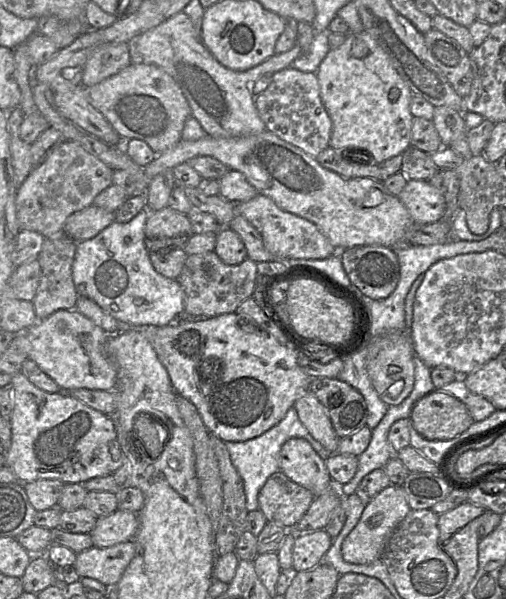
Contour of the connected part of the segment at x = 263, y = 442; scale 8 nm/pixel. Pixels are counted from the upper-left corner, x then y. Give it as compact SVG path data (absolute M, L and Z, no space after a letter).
M291 407L284 418L276 425L262 433L261 435L241 442L226 442L226 448L229 452L232 465L239 473L244 487L246 497L246 509L248 511L258 509L258 495L270 475L279 470L279 456L281 447L290 438L306 439L318 455L324 460L330 455L329 452L313 438L305 426L300 421L297 411Z

